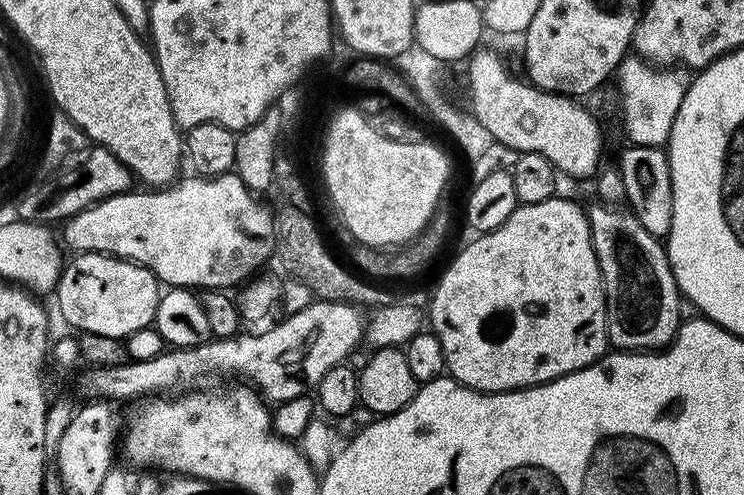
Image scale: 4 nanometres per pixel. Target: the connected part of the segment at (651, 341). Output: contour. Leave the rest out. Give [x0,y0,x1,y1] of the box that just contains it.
[587,202,682,352]

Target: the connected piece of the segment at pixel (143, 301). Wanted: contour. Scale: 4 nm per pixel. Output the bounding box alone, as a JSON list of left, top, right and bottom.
[54,252,162,341]

